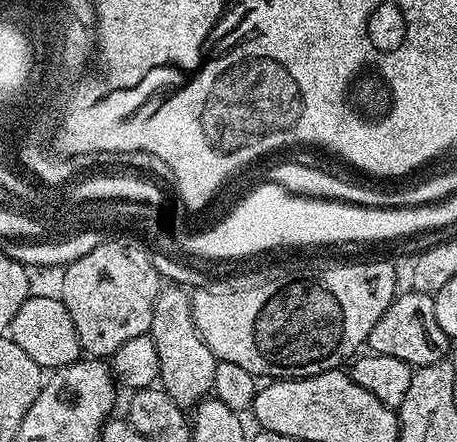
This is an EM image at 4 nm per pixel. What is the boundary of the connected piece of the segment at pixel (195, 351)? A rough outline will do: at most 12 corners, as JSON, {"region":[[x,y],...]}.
{"region":[[163,287],[151,336],[159,385],[181,408],[212,394],[214,352],[189,291]]}

